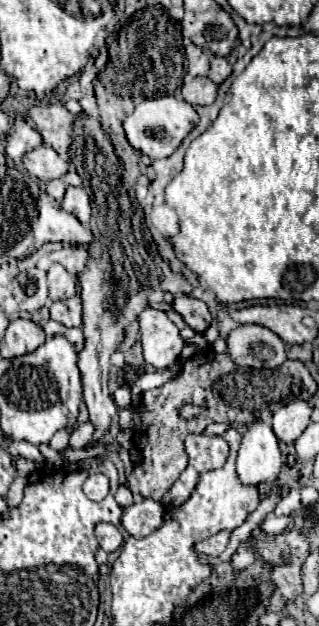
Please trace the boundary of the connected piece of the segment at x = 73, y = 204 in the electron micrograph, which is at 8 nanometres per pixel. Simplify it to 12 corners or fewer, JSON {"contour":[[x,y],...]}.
{"contour":[[68,187],[62,209],[84,227],[90,221],[90,197],[80,187]]}

